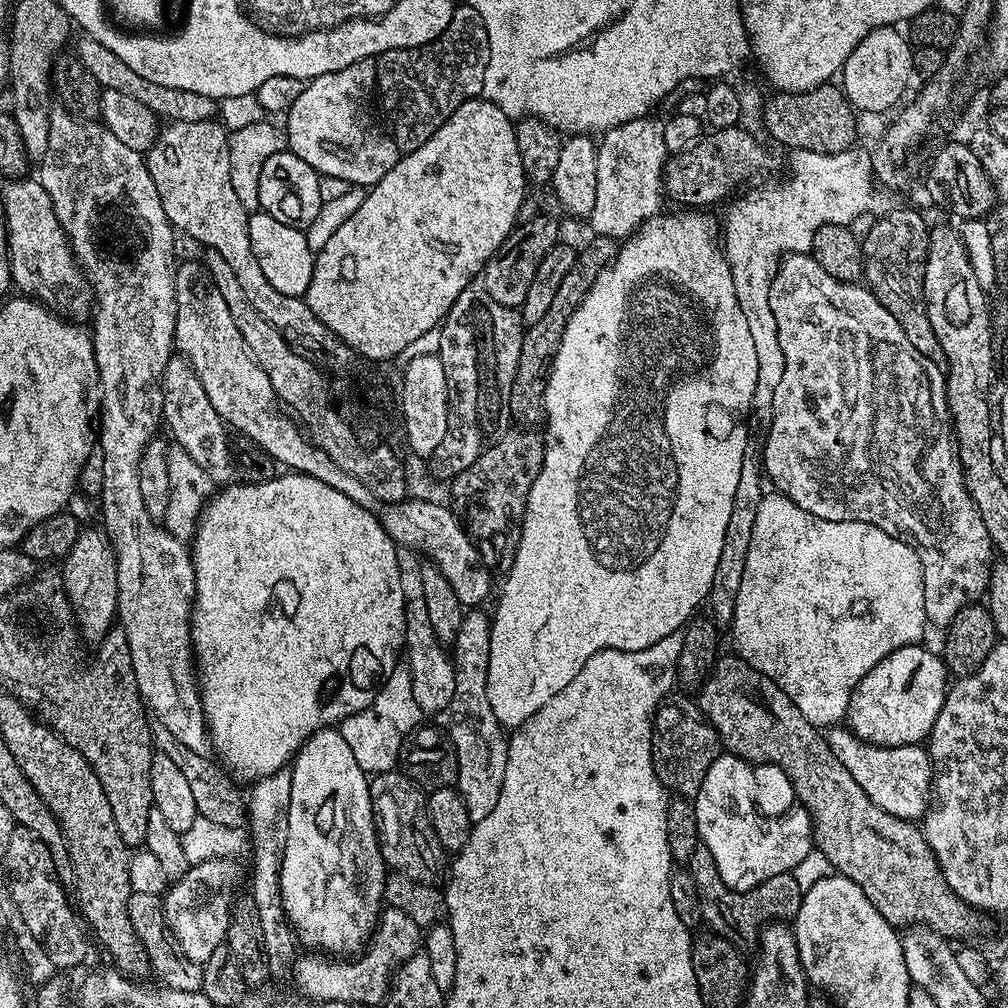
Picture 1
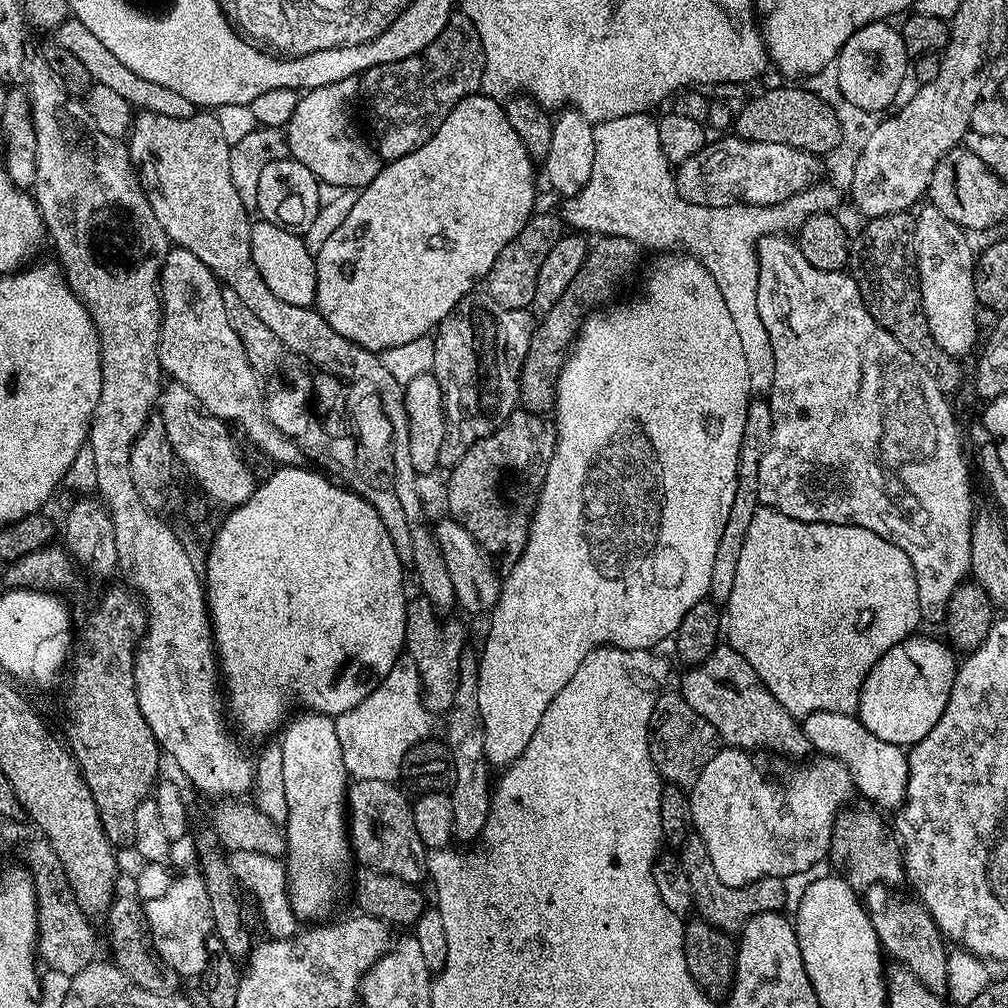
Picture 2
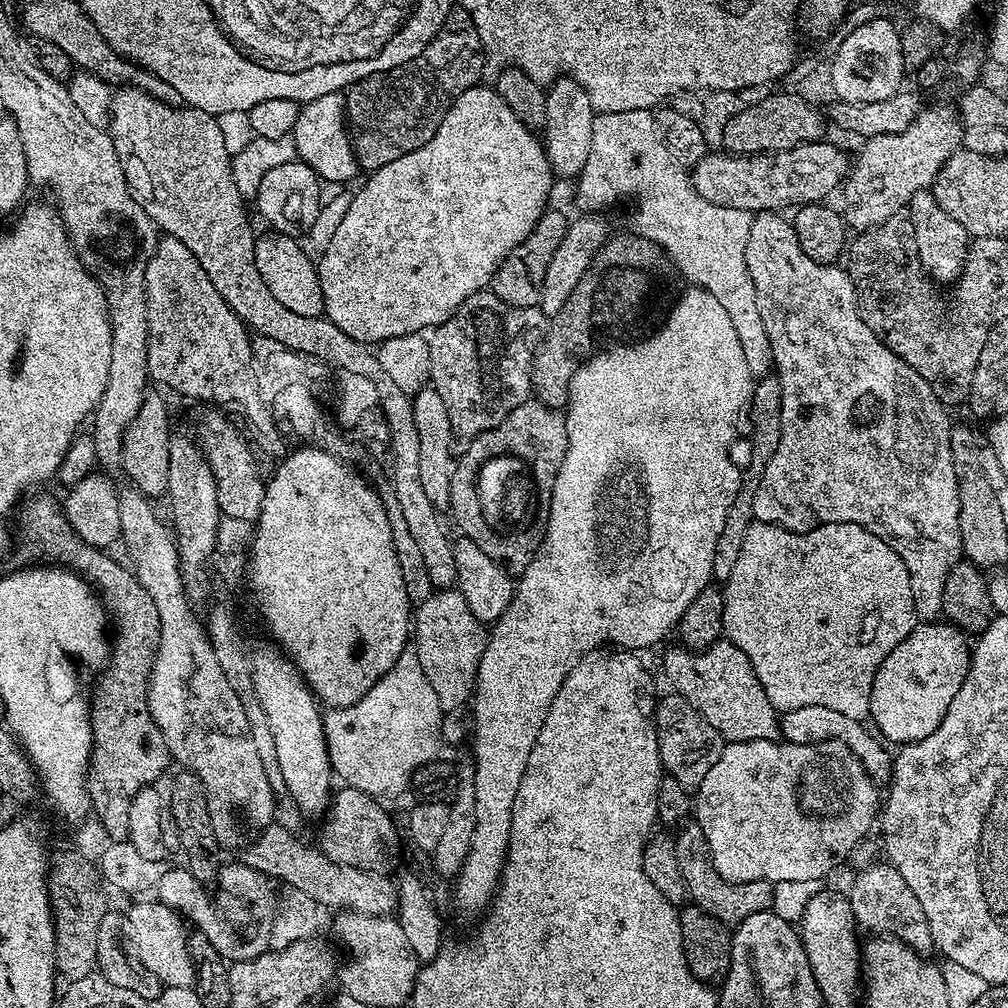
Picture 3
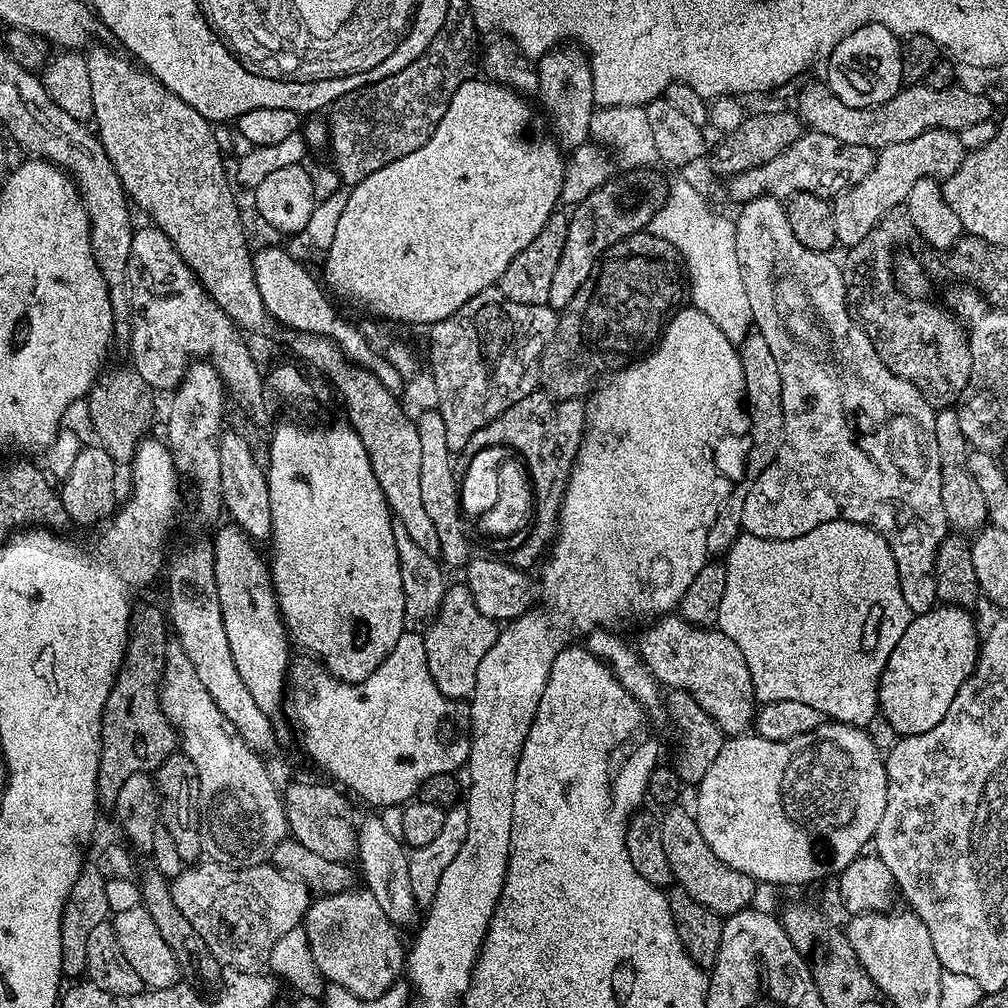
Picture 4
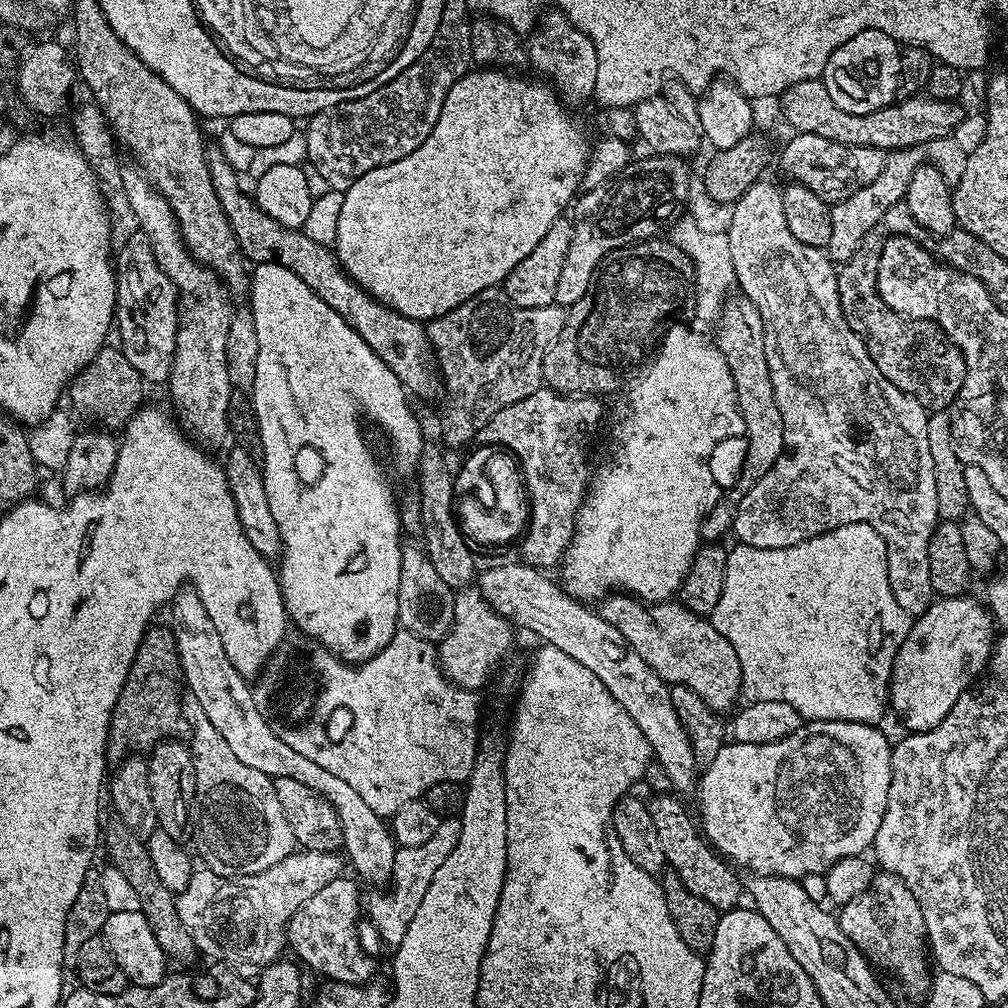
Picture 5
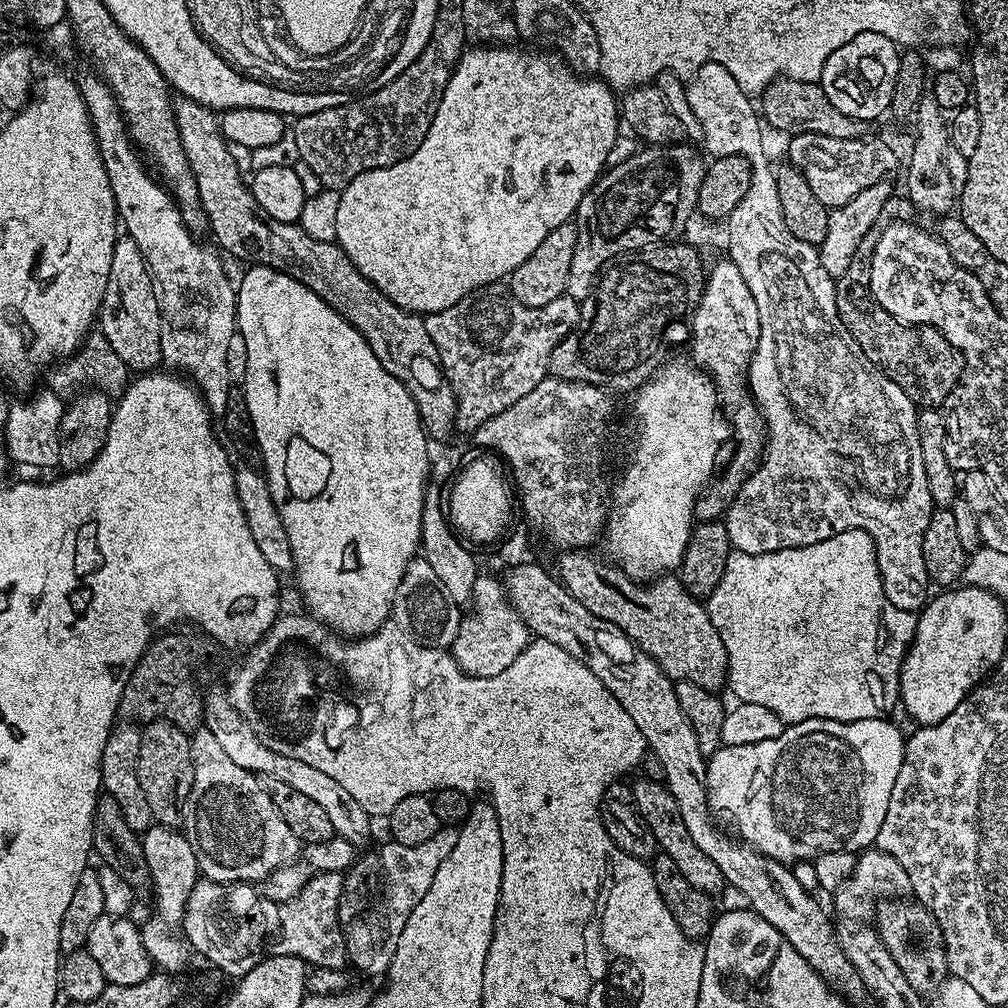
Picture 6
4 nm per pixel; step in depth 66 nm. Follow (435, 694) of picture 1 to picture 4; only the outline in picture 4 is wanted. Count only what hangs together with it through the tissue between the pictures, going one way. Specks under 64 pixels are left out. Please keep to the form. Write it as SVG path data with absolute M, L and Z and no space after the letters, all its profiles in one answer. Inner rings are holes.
M457 582L453 588L452 585L445 587L442 606L427 628L428 632L423 633L426 666L430 670L430 678L434 678L434 686L438 686L438 690L442 690L444 697L450 701L471 697L478 678L478 666L496 641L497 621L486 618L486 614L474 606L467 584Z

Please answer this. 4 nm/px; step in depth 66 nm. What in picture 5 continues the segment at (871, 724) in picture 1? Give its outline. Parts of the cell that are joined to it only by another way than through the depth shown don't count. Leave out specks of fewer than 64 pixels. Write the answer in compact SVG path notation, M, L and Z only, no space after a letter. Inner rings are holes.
M965 594L933 599L928 609L913 619L910 634L906 634L894 658L888 698L891 711L894 710L900 715L900 720L908 727L909 733L925 732L938 726L938 722L942 722L942 718L950 714L954 702L958 702L963 692L987 669L988 660L992 657L994 621L989 609L981 601L980 605L970 597L971 595Z

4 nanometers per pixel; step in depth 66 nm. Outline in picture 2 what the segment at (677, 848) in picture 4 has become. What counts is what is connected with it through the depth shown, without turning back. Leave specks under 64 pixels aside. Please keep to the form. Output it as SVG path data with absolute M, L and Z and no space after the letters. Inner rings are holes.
M689 835L686 843L679 845L678 855L682 862L682 870L686 870L686 878L690 881L695 911L716 928L722 928L732 934L743 928L751 916L757 916L759 912L778 912L785 907L784 881L779 876L758 878L741 888L731 888L723 884L718 874L714 874L710 850L706 850L706 842L701 836Z

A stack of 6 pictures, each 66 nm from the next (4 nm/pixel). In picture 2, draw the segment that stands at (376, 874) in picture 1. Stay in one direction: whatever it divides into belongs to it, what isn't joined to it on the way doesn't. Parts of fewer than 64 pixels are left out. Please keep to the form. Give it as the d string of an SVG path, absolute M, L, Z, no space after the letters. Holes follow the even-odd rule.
M305 711L303 715L293 720L291 717L283 725L278 743L282 750L283 785L289 811L286 823L289 902L301 921L316 922L339 898L348 876L348 856L350 860L353 855L350 824L346 819L350 777L342 762L335 719L318 712Z

